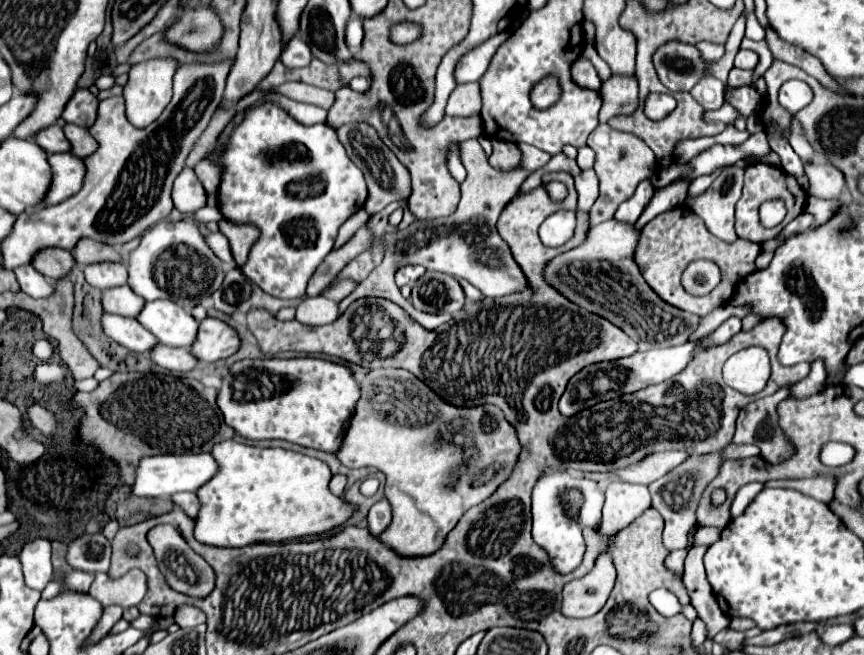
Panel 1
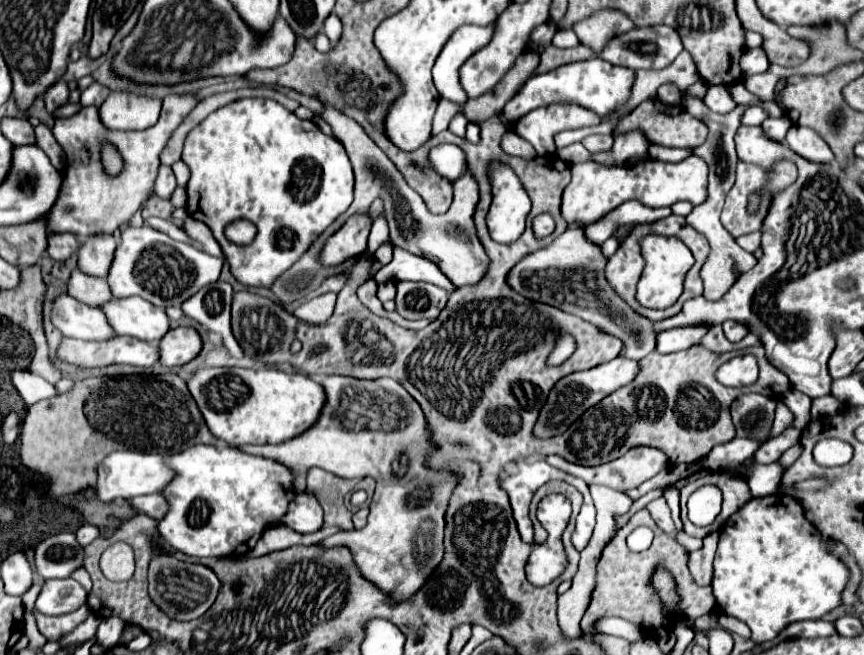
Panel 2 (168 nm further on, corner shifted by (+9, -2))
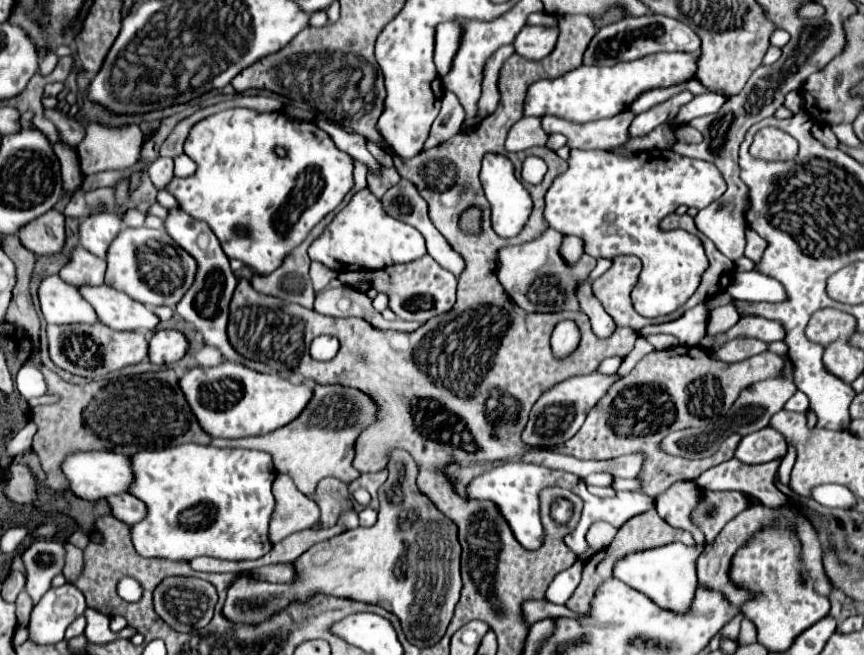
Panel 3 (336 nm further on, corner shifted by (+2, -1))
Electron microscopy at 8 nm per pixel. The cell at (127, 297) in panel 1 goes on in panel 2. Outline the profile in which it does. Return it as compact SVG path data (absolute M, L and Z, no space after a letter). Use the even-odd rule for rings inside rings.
M77 267L71 271L71 277L67 281L67 293L91 307L101 307L113 297L105 279L83 275L83 271Z

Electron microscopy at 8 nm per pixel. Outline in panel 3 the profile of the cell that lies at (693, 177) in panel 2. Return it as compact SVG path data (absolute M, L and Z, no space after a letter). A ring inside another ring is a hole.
M572 150L568 158L568 170L560 174L546 194L546 220L550 228L562 234L580 236L586 242L586 254L594 258L614 258L620 254L634 254L642 260L644 268L640 280L632 292L632 302L638 314L654 318L678 310L698 288L700 278L708 266L702 242L684 232L666 232L660 228L660 220L672 214L678 206L706 208L726 192L726 184L718 168L704 160L692 160L672 150L642 150L634 158L622 158L606 150Z

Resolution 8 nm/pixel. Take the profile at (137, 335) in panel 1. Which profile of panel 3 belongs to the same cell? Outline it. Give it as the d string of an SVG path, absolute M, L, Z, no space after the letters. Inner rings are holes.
M48 276L38 290L40 308L48 324L96 324L100 322L94 308L82 298L76 286L60 280L60 276Z

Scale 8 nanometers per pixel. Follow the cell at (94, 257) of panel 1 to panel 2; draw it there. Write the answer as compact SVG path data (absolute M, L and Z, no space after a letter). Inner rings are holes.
M61 233L61 235L49 235L47 237L47 255L55 261L69 259L79 249L79 243L75 235Z

